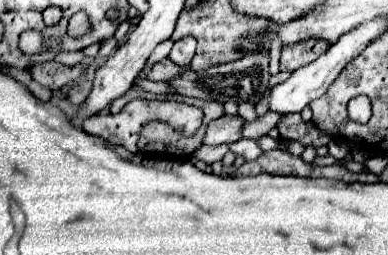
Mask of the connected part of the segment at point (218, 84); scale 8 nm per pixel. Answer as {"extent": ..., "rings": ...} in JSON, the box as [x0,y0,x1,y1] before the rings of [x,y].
{"extent":[169,51,271,103],"rings":[[[259,51],[259,53],[249,55],[245,59],[207,69],[205,73],[193,73],[191,69],[187,69],[181,77],[169,81],[169,85],[179,95],[197,97],[197,99],[205,99],[205,101],[219,101],[219,103],[227,103],[227,101],[243,103],[243,101],[249,101],[249,103],[257,103],[261,99],[261,95],[265,93],[265,87],[267,87],[265,83],[269,79],[271,79],[269,51]]]}

